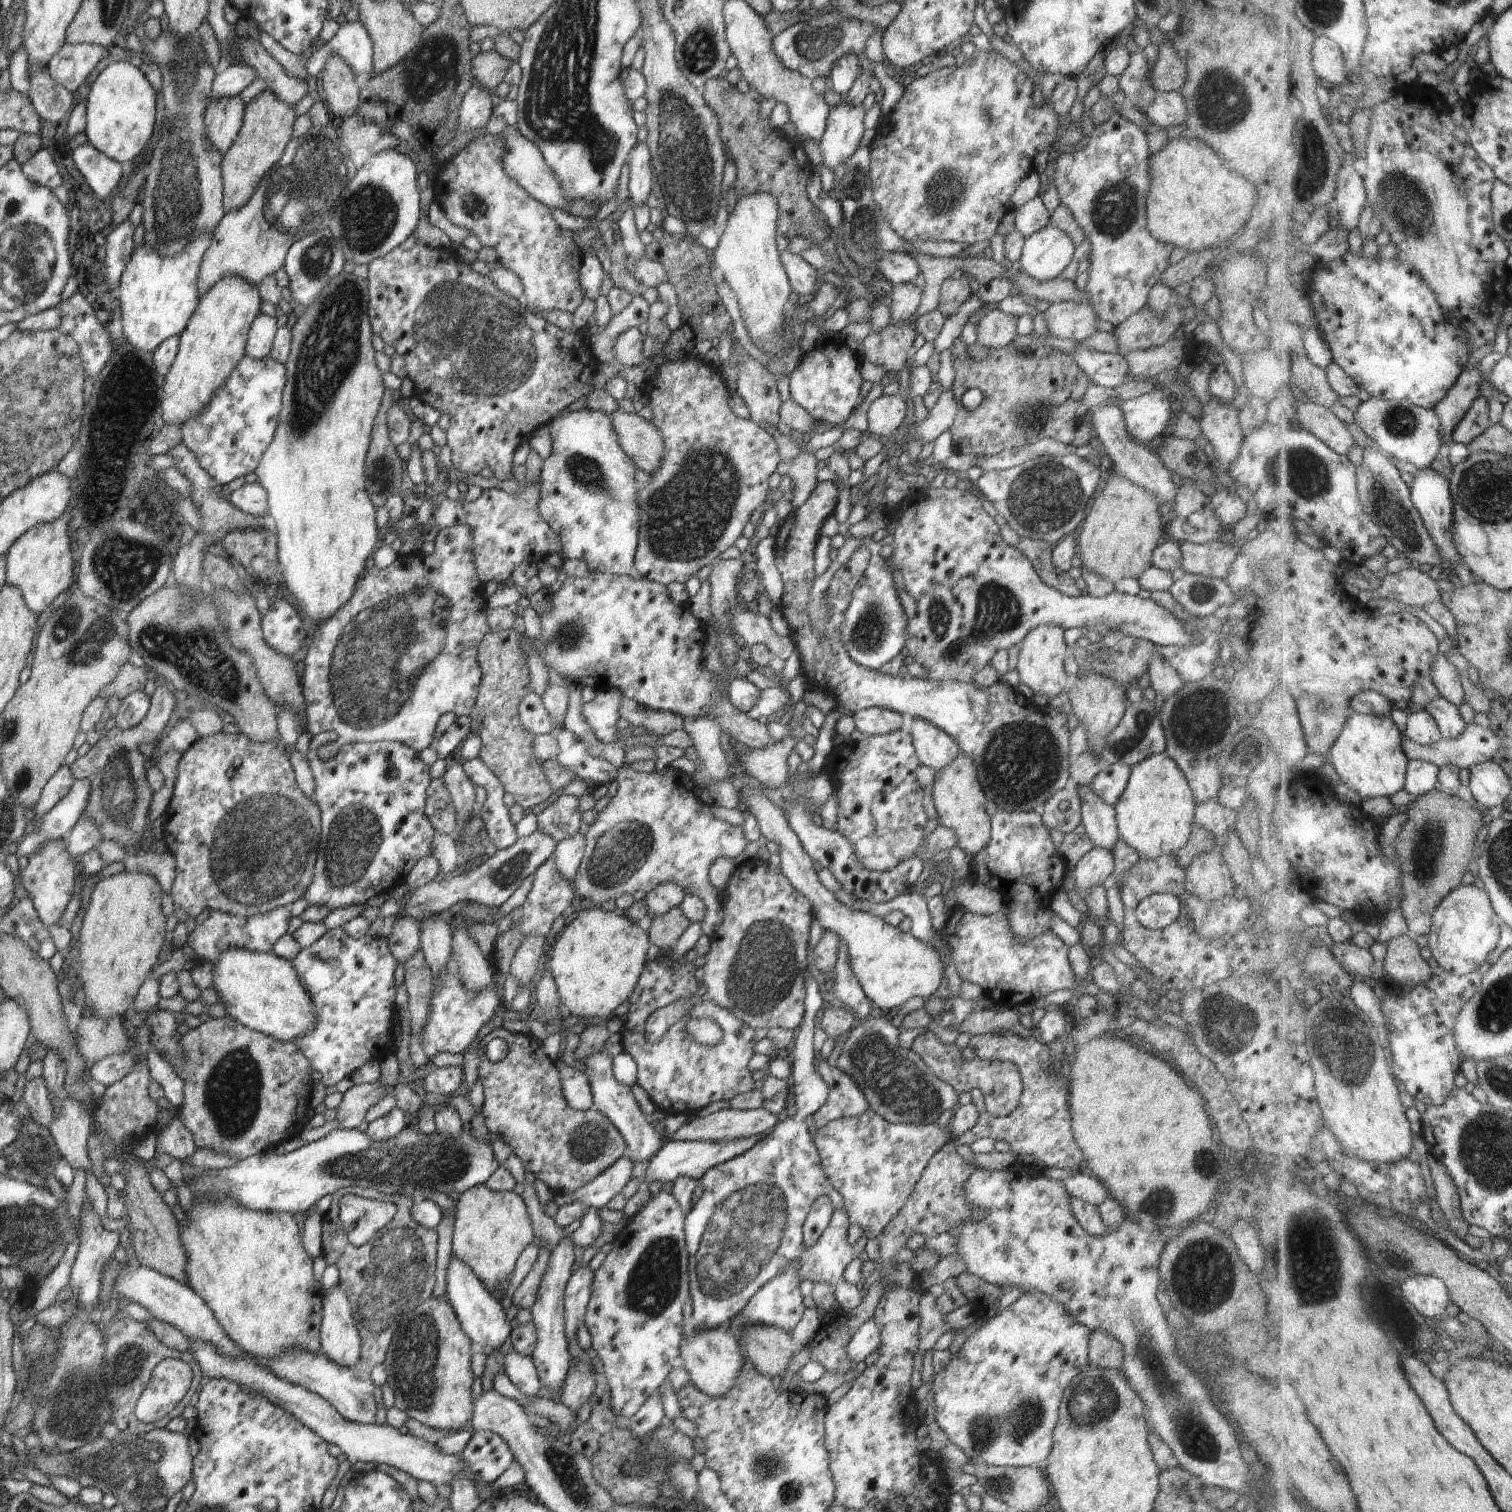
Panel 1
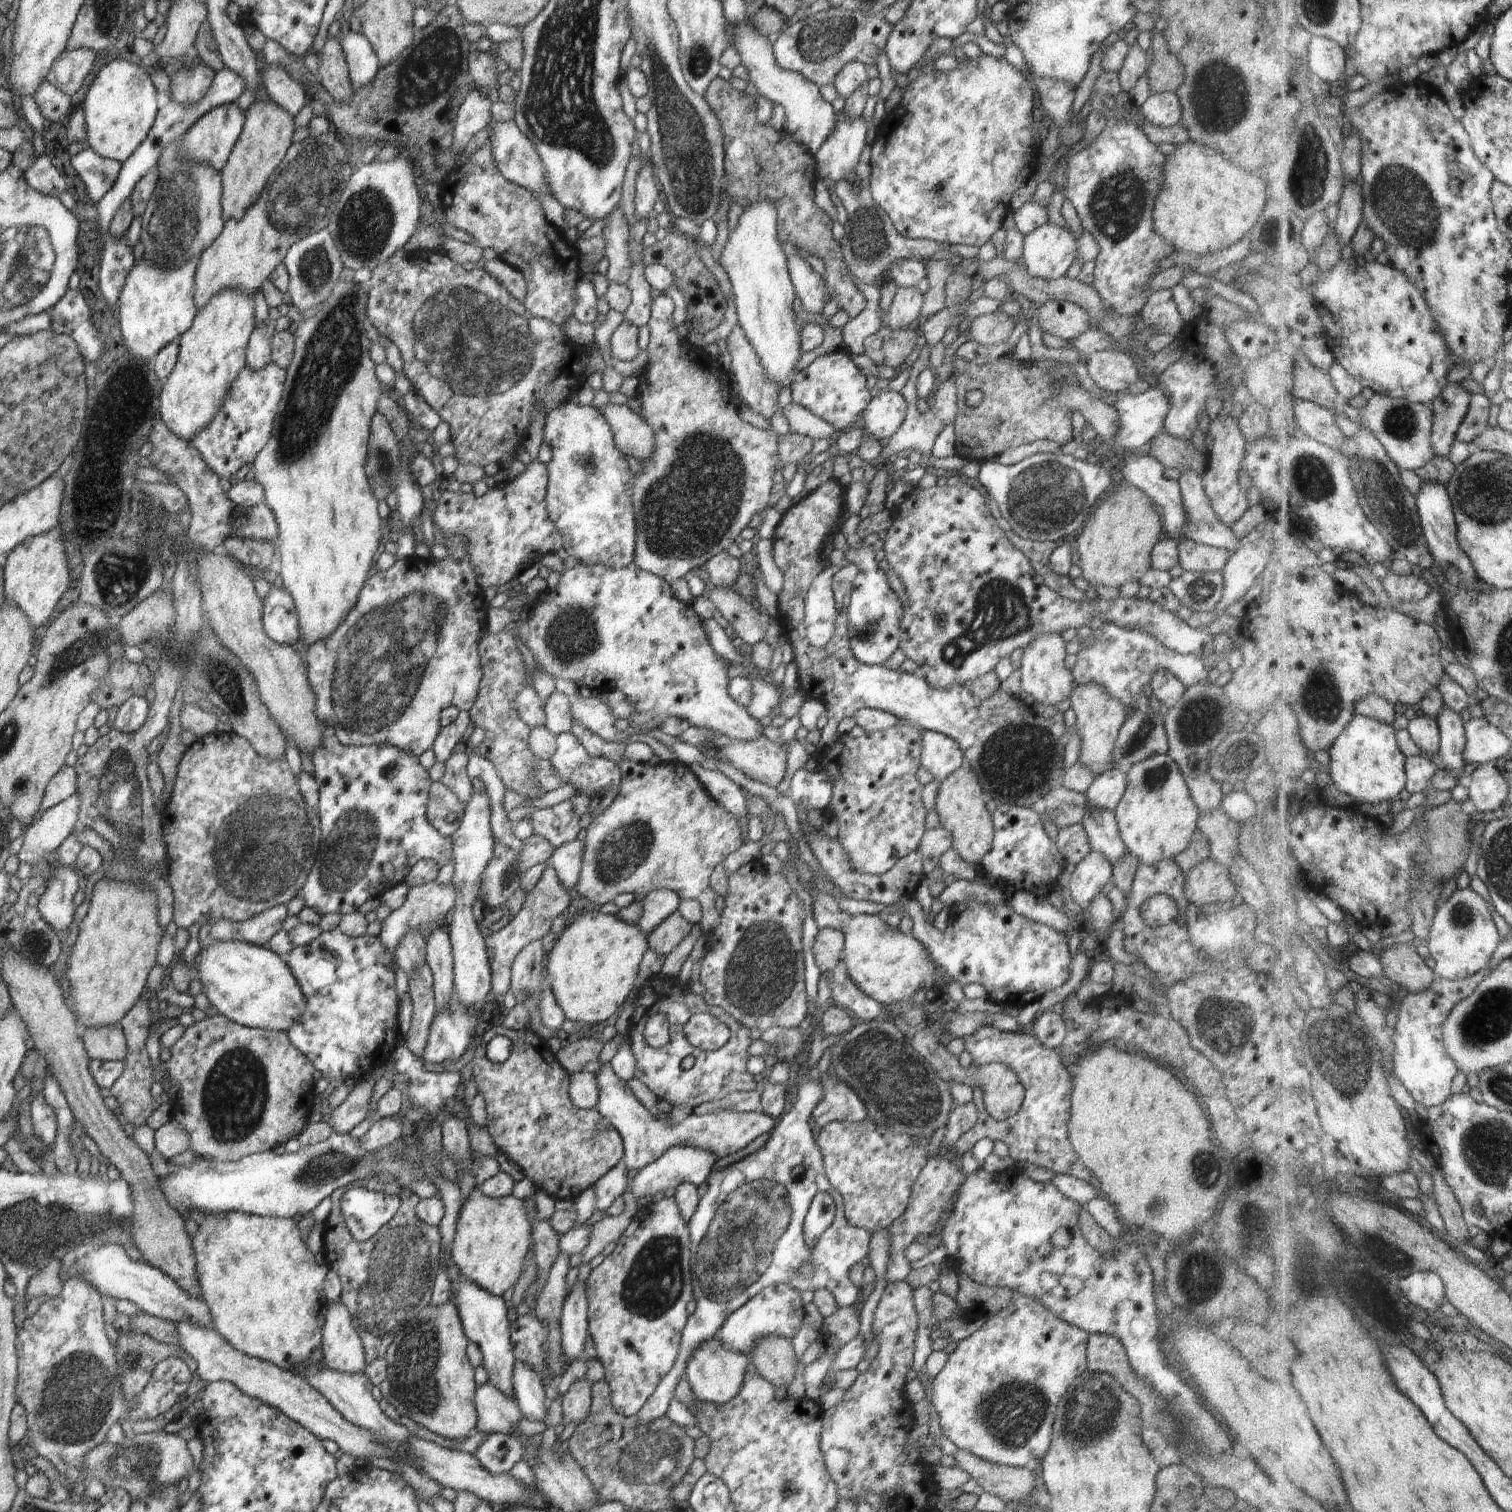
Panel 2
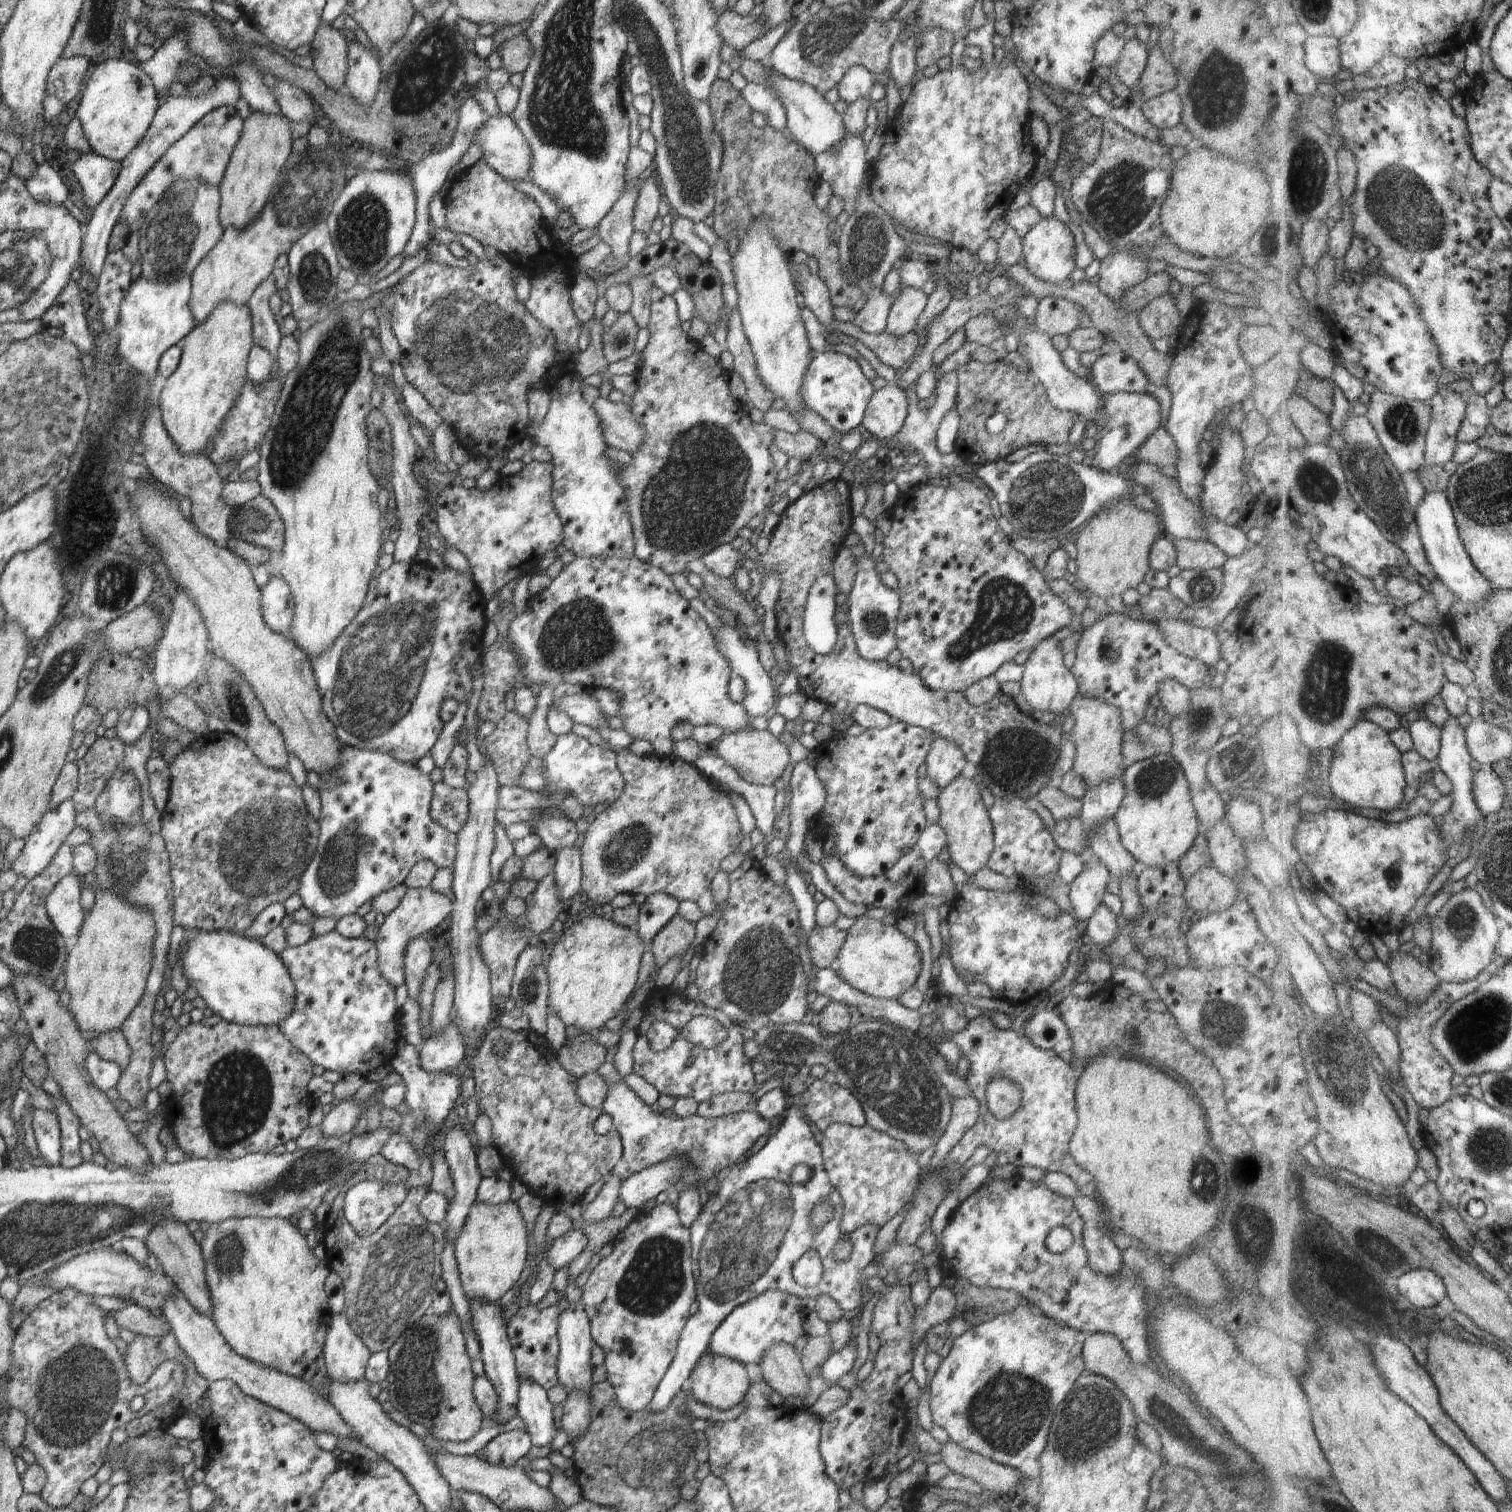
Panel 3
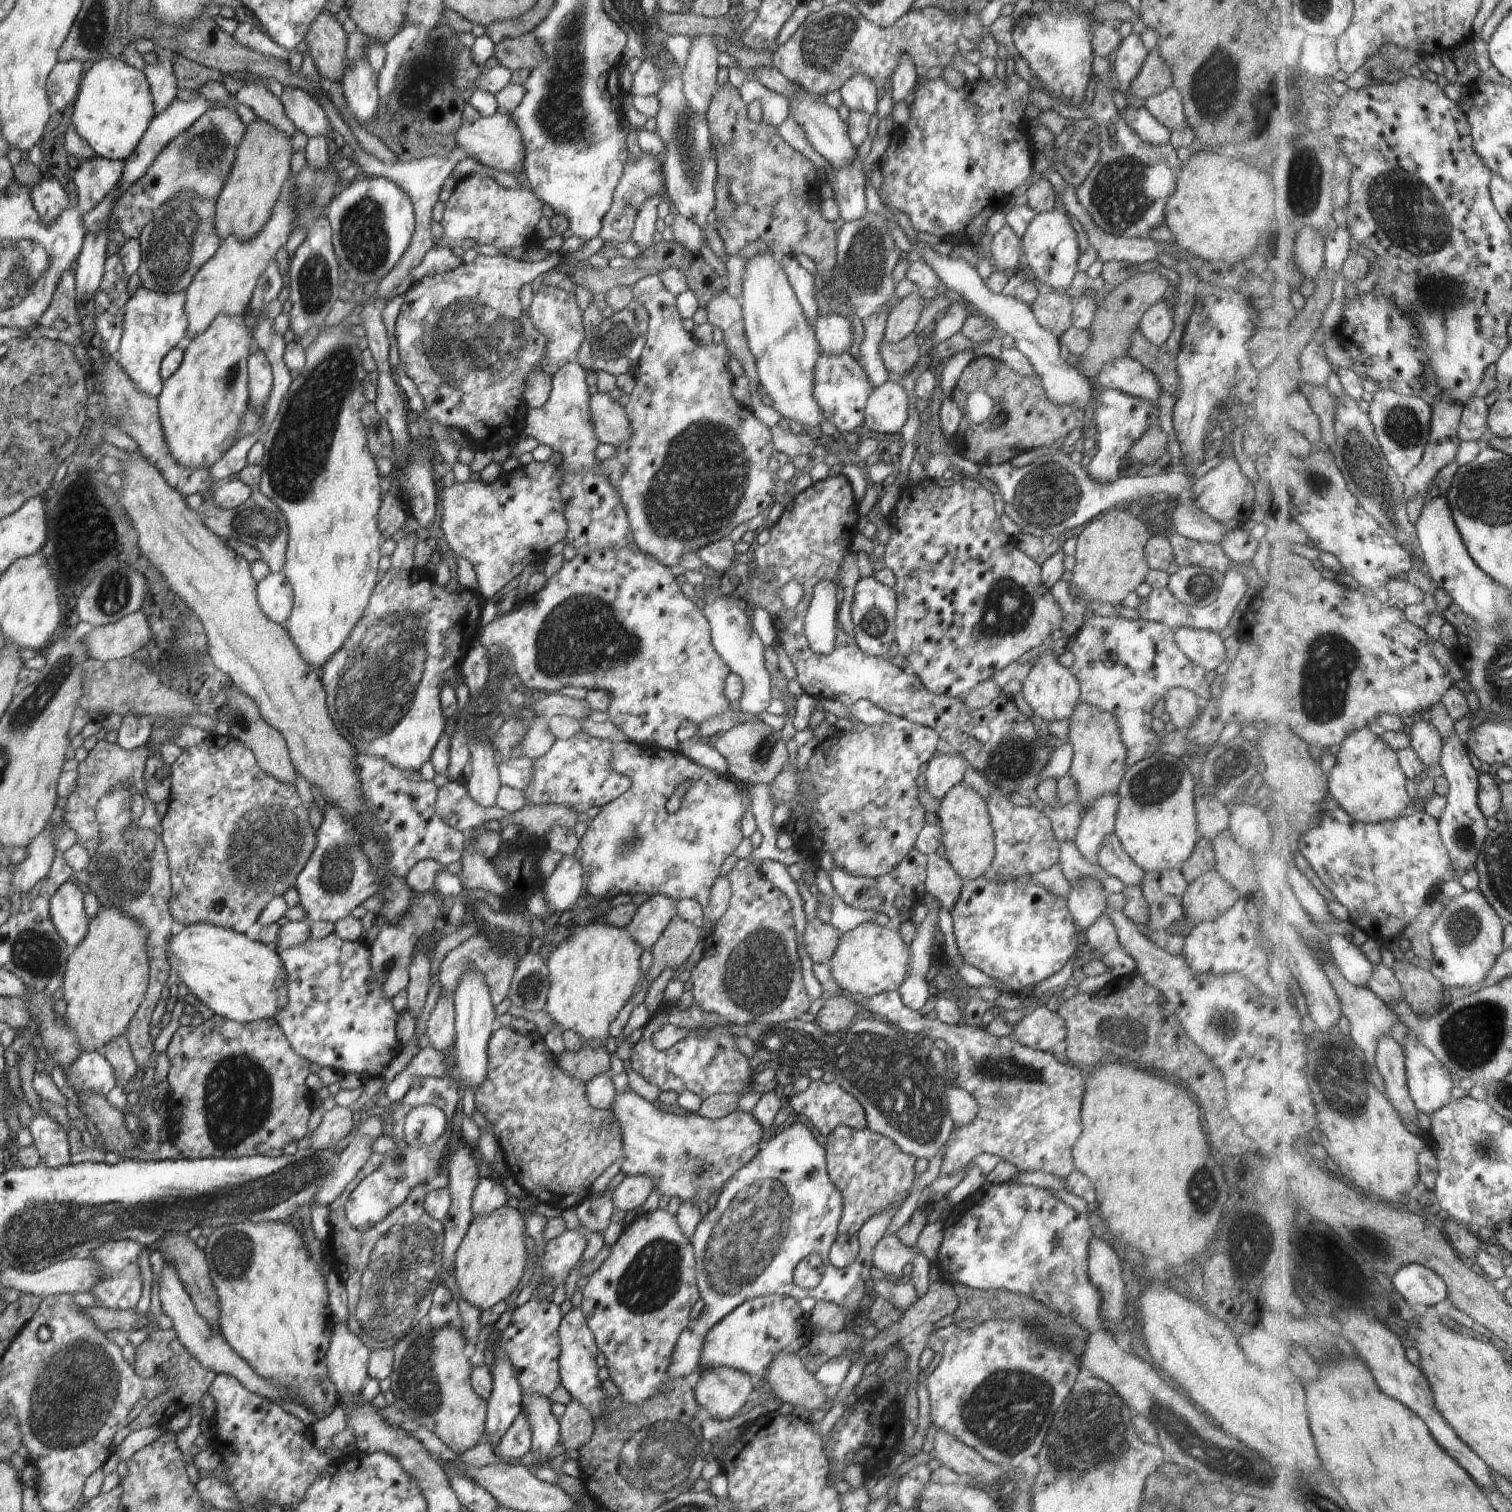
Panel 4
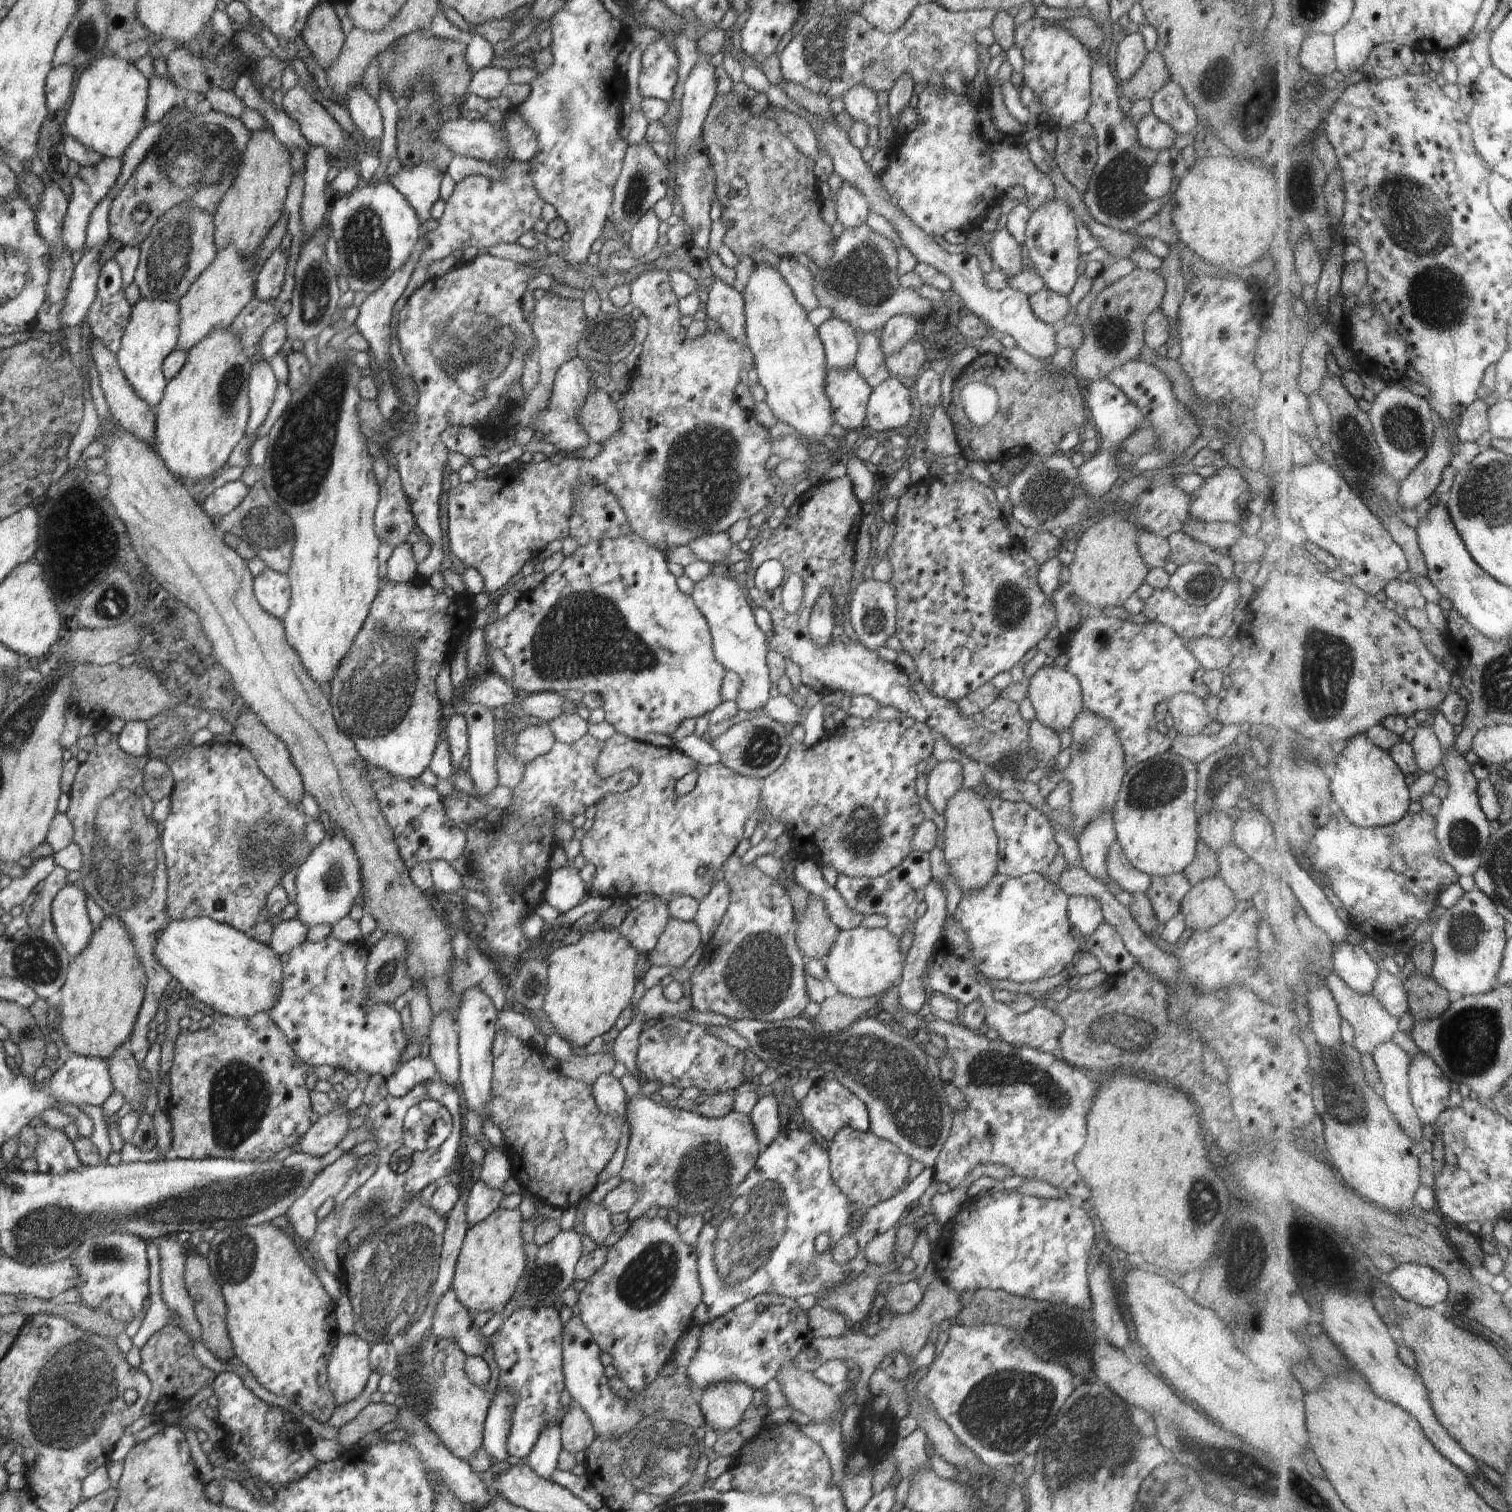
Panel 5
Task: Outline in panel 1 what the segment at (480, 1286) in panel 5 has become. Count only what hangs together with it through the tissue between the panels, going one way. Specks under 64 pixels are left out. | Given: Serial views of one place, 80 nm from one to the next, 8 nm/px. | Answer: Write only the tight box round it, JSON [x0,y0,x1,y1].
[454,1184,535,1292]

